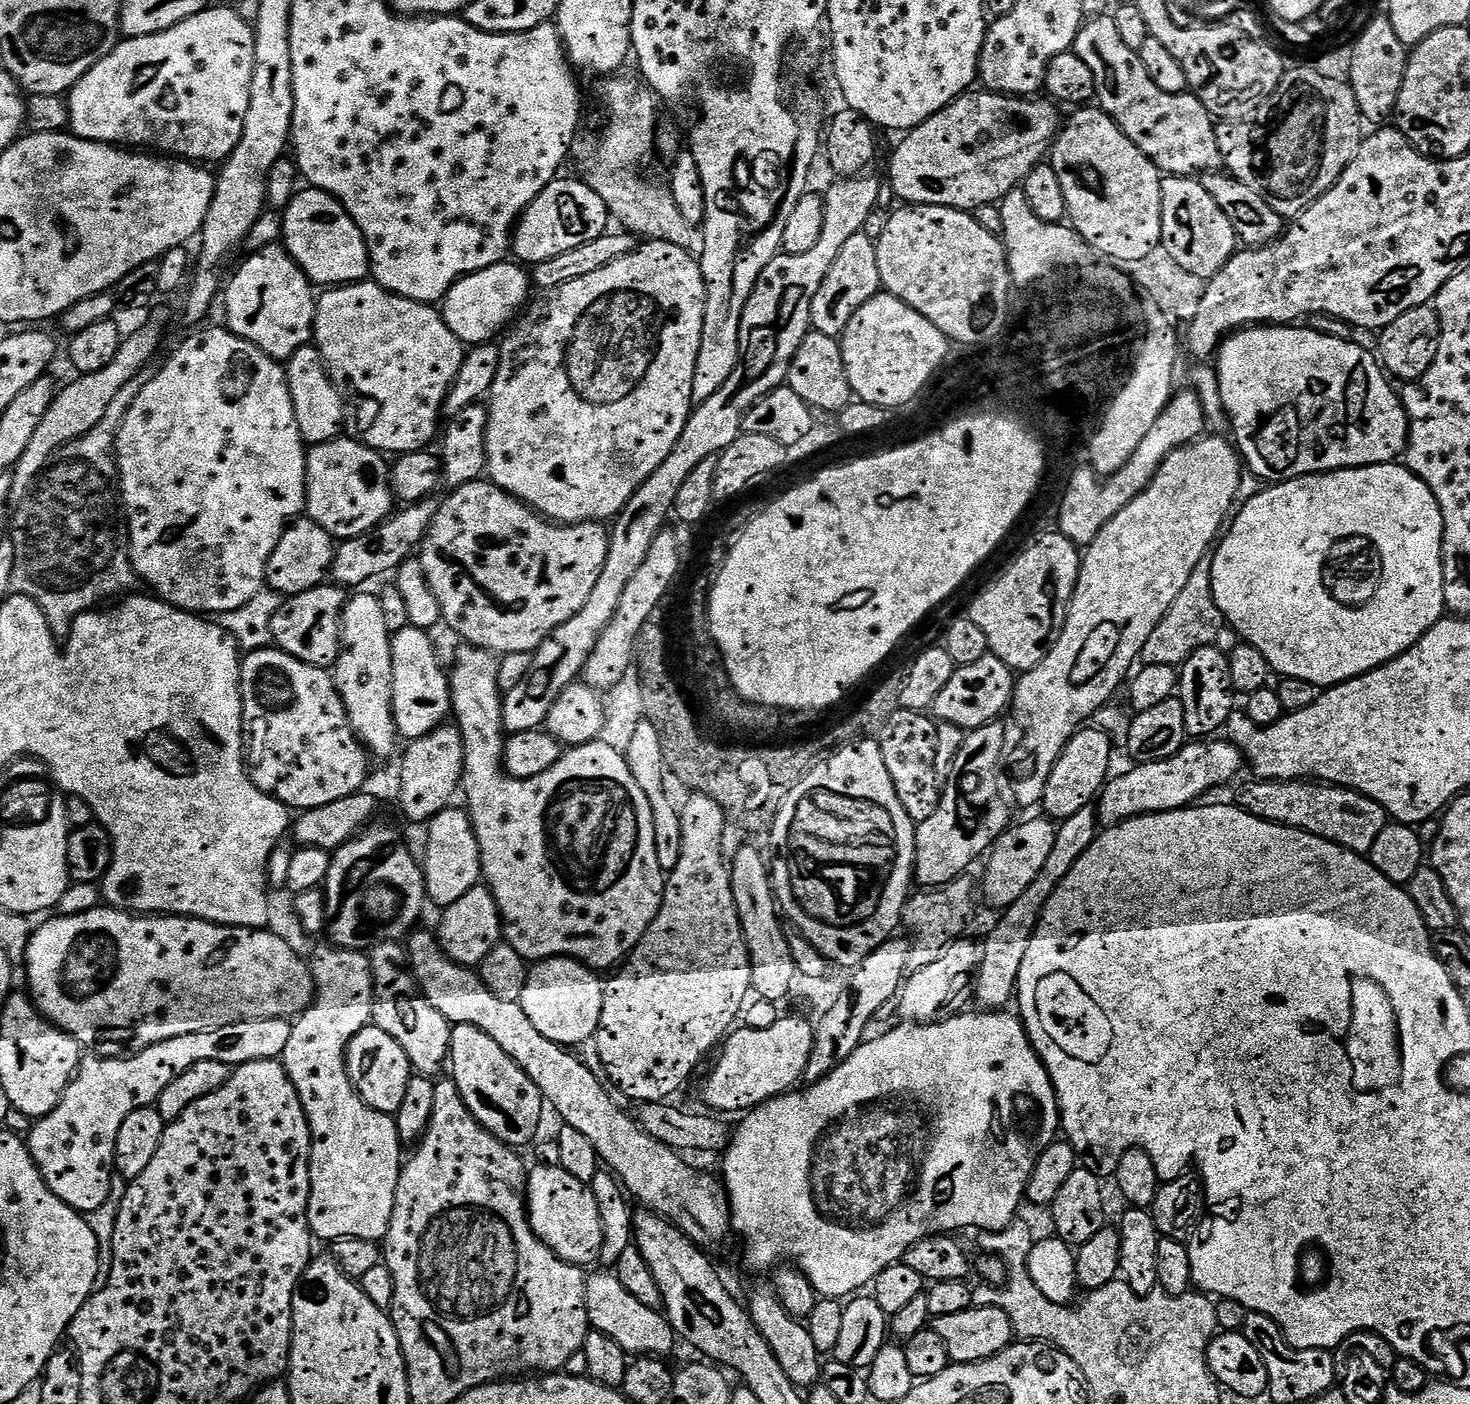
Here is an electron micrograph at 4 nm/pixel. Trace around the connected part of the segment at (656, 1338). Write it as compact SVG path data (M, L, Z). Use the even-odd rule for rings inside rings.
M600 1270L597 1276L589 1275L584 1285L586 1290L586 1310L588 1311L588 1323L593 1329L606 1338L614 1338L622 1350L633 1357L655 1356L668 1358L672 1347L678 1344L678 1337L668 1322L668 1317L663 1311L642 1306L638 1298L626 1291L626 1286L618 1282L618 1278L611 1271Z

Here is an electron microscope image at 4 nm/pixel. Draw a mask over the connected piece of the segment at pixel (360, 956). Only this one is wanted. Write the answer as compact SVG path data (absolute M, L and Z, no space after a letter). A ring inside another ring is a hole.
M323 942L312 952L310 967L312 969L312 983L314 985L314 1002L309 1008L295 1017L290 1042L286 1042L286 1050L282 1057L282 1063L290 1082L294 1082L294 1090L298 1090L298 1098L306 1110L306 1118L312 1135L312 1153L310 1154L310 1202L308 1203L308 1225L313 1237L317 1241L331 1242L342 1238L362 1238L363 1240L383 1241L388 1232L388 1227L394 1214L396 1205L396 1191L398 1190L398 1178L402 1167L402 1141L398 1134L398 1126L395 1119L387 1112L374 1110L356 1092L351 1078L348 1076L348 1044L363 1028L372 1024L372 1003L374 1002L374 986L372 985L372 962L363 951L354 948L337 948L331 942Z

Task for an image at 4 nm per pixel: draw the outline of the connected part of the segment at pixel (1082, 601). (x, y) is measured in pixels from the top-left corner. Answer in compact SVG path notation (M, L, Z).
M1205 434L1175 448L1160 463L1160 469L1147 488L1105 526L1092 544L1087 545L1063 628L1059 629L1046 658L1042 658L1034 670L1023 673L1012 692L1010 716L1016 719L1021 732L1020 741L1013 746L1012 753L1010 748L1006 756L1007 763L1009 760L1017 764L1016 781L1012 784L1013 801L1036 805L1043 801L1050 770L1068 744L1068 739L1115 697L1112 695L1119 690L1120 683L1122 688L1126 677L1133 671L1132 663L1140 660L1146 638L1154 634L1154 626L1158 626L1166 610L1170 610L1174 598L1182 594L1182 586L1186 586L1190 574L1194 574L1194 566L1198 566L1198 562L1205 559L1217 543L1233 511L1241 473L1242 457L1231 439Z

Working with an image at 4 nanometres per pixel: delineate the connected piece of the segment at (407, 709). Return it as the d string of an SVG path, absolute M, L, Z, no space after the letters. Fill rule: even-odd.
M406 627L392 636L392 713L396 723L397 733L405 736L405 741L411 742L430 734L436 728L445 723L444 715L449 715L452 707L452 689L450 687L450 676L440 665L436 657L436 648L427 631L422 628Z

